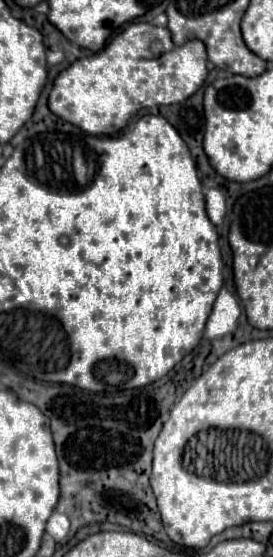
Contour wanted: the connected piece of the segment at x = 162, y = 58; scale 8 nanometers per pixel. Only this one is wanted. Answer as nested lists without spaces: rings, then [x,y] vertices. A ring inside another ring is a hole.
[[[131,23],[127,25],[111,43],[99,53],[77,59],[67,71],[63,71],[51,89],[49,109],[91,135],[115,135],[127,127],[131,117],[135,117],[145,107],[157,105],[173,105],[189,99],[207,79],[207,51],[203,41],[191,39],[182,47],[173,45],[171,35],[163,27],[155,27],[151,23]]]

